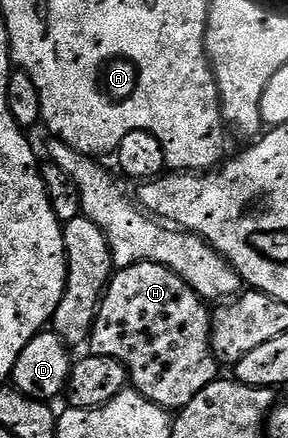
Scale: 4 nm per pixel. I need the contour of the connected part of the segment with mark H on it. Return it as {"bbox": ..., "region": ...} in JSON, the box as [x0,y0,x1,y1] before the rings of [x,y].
{"bbox":[86,263,218,411],"region":[[[134,263],[125,269],[116,269],[108,283],[96,318],[92,324],[92,336],[86,342],[91,356],[118,359],[126,367],[131,388],[136,389],[150,403],[169,411],[179,411],[202,391],[218,379],[218,362],[212,343],[212,313],[209,302],[205,301],[170,267],[158,263]]]}

